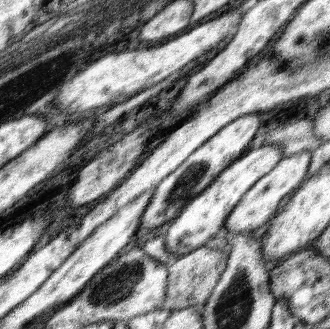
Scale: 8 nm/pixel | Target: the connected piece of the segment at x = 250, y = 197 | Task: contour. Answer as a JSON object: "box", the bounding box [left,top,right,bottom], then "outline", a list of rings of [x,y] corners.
{"box":[222,151,311,233],"outline":[[[303,151],[296,155],[291,155],[282,159],[278,166],[270,173],[260,178],[246,194],[243,195],[242,201],[235,207],[232,214],[228,217],[222,233],[228,231],[250,231],[252,232],[257,227],[260,227],[276,214],[279,202],[290,195],[296,187],[304,181],[304,177],[308,173],[308,166],[310,163],[311,152]]]}

